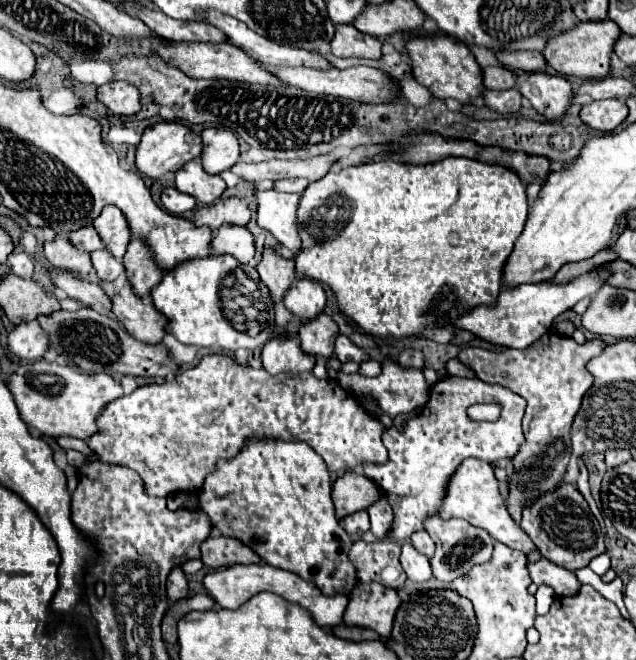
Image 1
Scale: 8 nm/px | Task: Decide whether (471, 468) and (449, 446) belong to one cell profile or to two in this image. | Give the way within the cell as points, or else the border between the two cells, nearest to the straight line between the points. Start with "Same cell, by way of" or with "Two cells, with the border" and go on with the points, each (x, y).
Two cells, with the border (439, 515), (439, 510), (441, 504), (445, 501), (451, 478), (455, 475), (455, 472), (458, 472), (463, 460), (475, 457), (493, 465)

